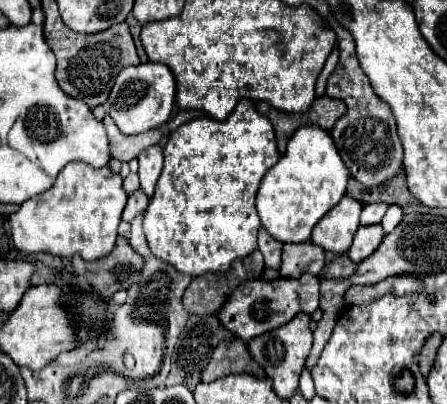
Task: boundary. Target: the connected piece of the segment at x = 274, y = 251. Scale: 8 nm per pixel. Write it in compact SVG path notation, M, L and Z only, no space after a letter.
M261 226L259 228L259 252L265 258L265 266L267 268L275 268L279 270L281 266L281 242L277 242L275 238L269 236L269 232Z

